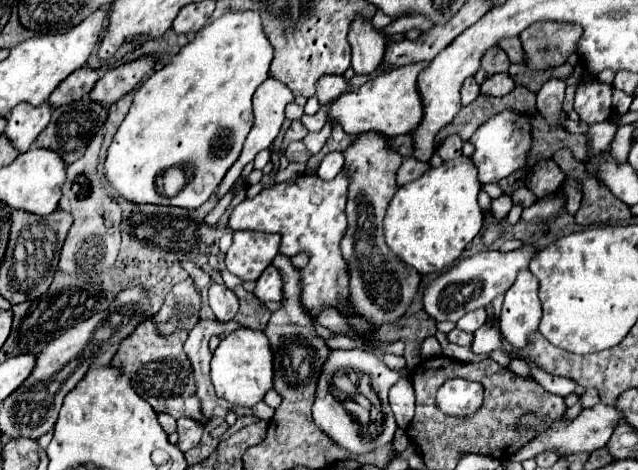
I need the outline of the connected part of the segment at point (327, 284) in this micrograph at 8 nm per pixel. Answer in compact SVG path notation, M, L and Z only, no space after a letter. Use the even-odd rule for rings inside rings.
M342 170L334 180L322 180L318 176L298 176L294 180L264 188L258 196L246 198L240 202L232 214L228 228L230 230L262 230L262 232L276 232L282 236L280 242L280 254L284 256L296 256L300 252L306 252L310 256L308 266L302 270L302 308L306 308L306 314L310 314L312 320L320 316L324 308L338 310L346 322L350 332L358 334L360 338L374 338L376 326L370 324L364 316L358 316L356 312L350 312L348 308L348 264L342 258L340 252L340 240L346 234L346 198L348 198L348 176Z

